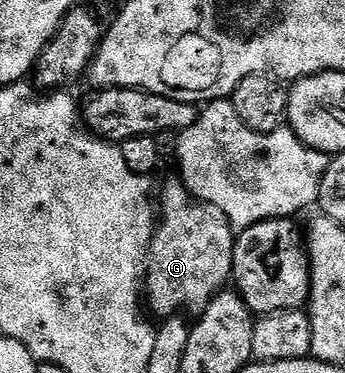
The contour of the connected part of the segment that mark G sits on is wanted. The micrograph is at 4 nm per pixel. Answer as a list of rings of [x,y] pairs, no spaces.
[[[180,179],[167,181],[165,189],[159,192],[159,219],[149,244],[147,275],[143,281],[148,311],[158,318],[204,312],[217,293],[230,283],[234,239],[234,229],[229,227],[223,210],[195,200]]]

